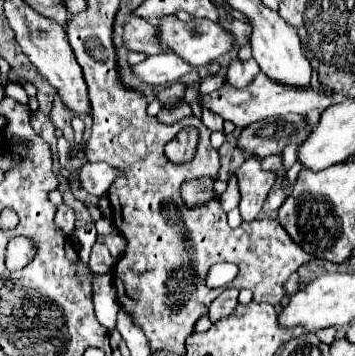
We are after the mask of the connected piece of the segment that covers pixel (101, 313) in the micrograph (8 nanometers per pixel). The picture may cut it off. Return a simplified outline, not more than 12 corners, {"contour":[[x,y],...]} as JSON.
{"contour":[[92,272],[94,312],[110,332],[116,328],[112,274]]}

